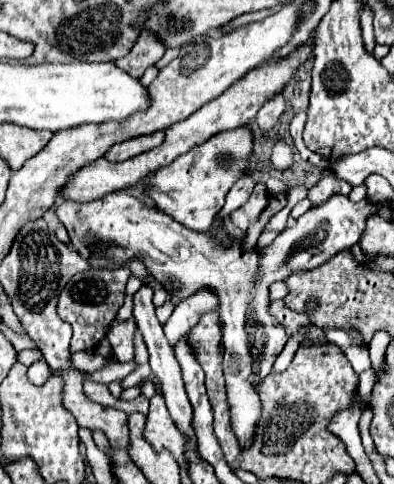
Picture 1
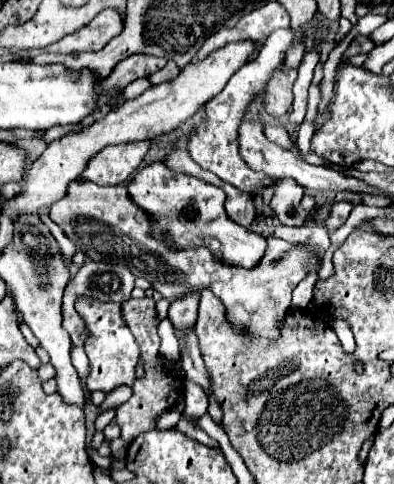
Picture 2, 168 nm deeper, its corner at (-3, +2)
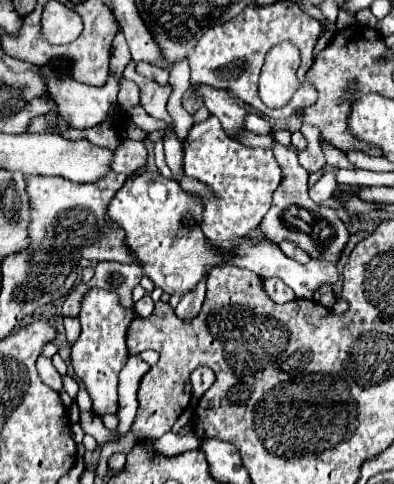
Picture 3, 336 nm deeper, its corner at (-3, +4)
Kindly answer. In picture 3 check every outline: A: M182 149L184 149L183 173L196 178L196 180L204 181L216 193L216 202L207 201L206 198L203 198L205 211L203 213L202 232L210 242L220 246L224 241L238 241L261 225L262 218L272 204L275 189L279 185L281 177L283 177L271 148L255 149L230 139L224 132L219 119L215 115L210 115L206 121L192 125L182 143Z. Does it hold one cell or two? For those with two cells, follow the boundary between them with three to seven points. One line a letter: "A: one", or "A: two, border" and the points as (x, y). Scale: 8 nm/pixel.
A: one

